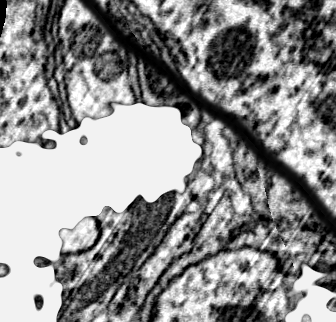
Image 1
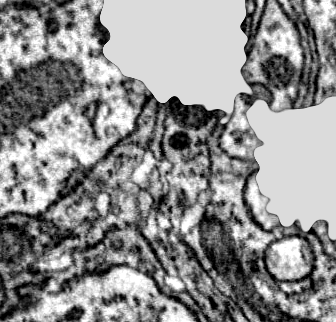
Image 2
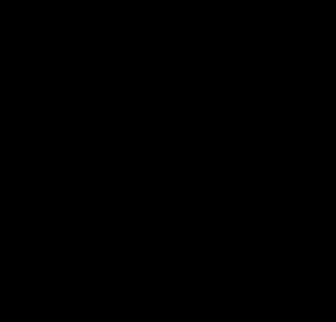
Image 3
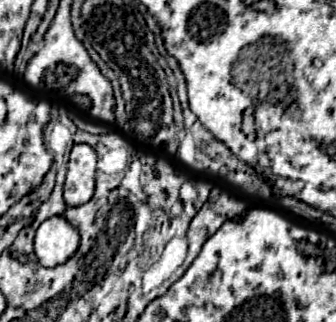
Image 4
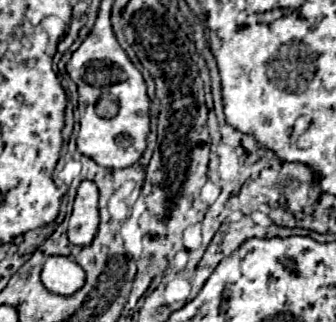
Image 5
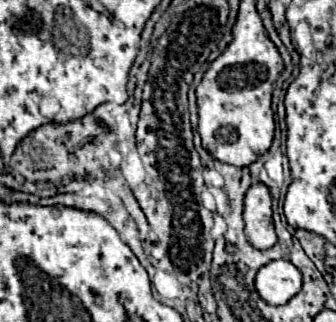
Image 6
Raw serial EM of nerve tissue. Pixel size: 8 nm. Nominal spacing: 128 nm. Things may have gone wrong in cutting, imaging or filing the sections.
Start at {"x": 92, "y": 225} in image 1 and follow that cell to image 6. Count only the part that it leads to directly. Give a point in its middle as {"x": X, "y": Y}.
{"x": 279, "y": 282}

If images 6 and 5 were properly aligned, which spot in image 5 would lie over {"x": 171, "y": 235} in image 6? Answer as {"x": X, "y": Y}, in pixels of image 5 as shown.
{"x": 177, "y": 245}

